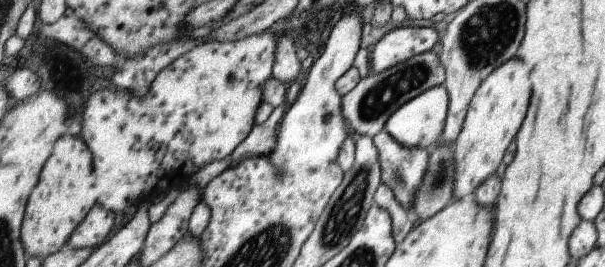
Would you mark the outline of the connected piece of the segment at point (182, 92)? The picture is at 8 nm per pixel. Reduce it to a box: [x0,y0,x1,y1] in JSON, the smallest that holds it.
[83,31,279,217]

